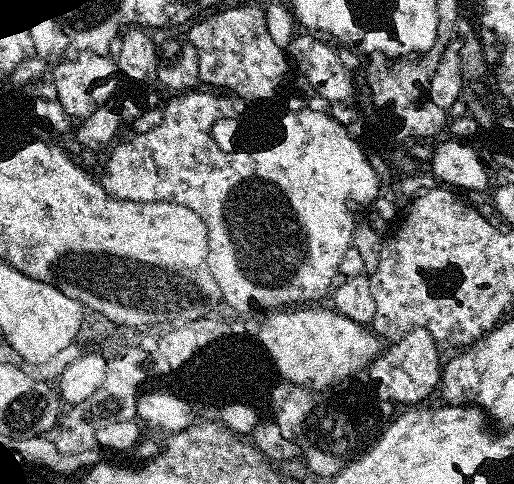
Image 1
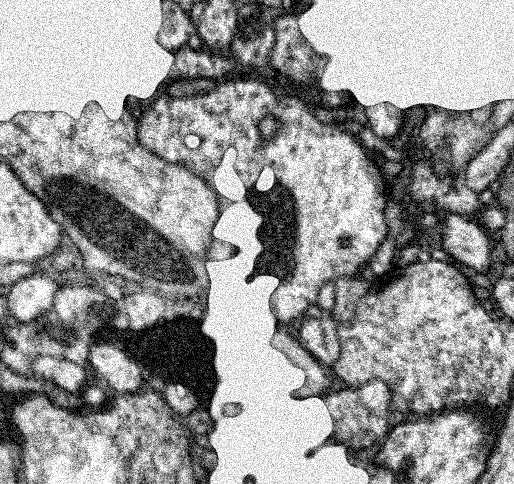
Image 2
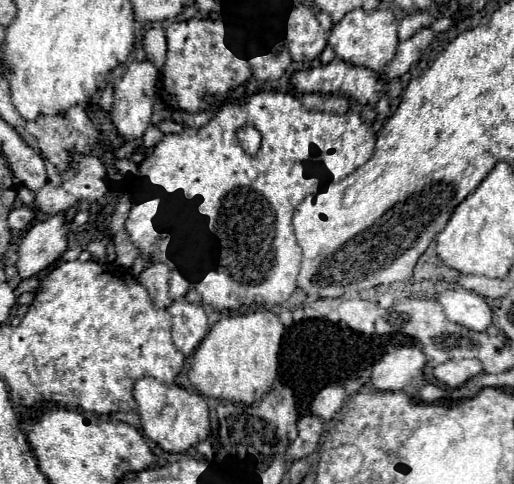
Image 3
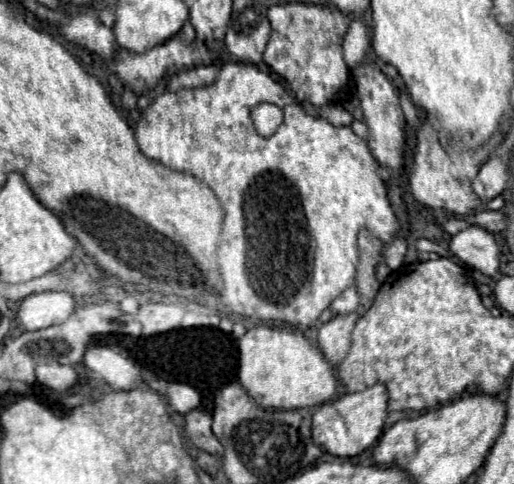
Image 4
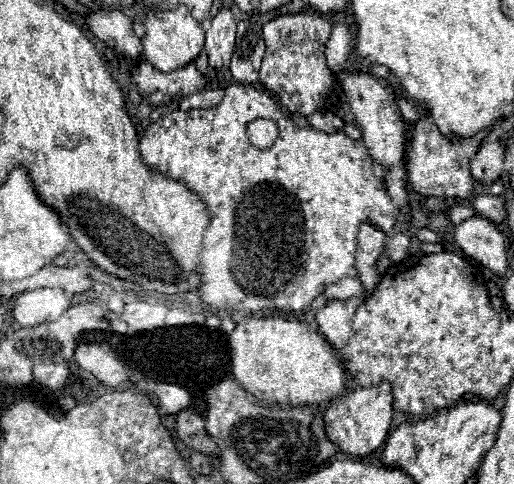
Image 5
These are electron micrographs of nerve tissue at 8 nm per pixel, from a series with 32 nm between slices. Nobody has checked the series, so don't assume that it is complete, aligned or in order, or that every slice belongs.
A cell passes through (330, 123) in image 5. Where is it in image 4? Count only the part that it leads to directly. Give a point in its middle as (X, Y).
(336, 116)

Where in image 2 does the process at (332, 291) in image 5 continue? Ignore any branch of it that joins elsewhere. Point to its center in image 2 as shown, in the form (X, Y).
(326, 298)

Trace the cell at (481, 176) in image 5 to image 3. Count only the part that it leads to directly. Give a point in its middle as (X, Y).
(28, 168)

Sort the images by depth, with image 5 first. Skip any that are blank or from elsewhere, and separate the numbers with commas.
5, 4, 1, 3, 2

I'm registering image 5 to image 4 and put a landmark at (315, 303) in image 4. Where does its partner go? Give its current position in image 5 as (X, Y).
(308, 290)

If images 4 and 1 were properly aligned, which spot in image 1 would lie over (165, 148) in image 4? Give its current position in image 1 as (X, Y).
(133, 189)

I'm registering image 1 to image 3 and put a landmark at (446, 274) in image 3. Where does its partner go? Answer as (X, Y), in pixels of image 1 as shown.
(85, 341)

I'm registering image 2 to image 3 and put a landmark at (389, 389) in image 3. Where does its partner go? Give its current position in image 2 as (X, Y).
(126, 389)

